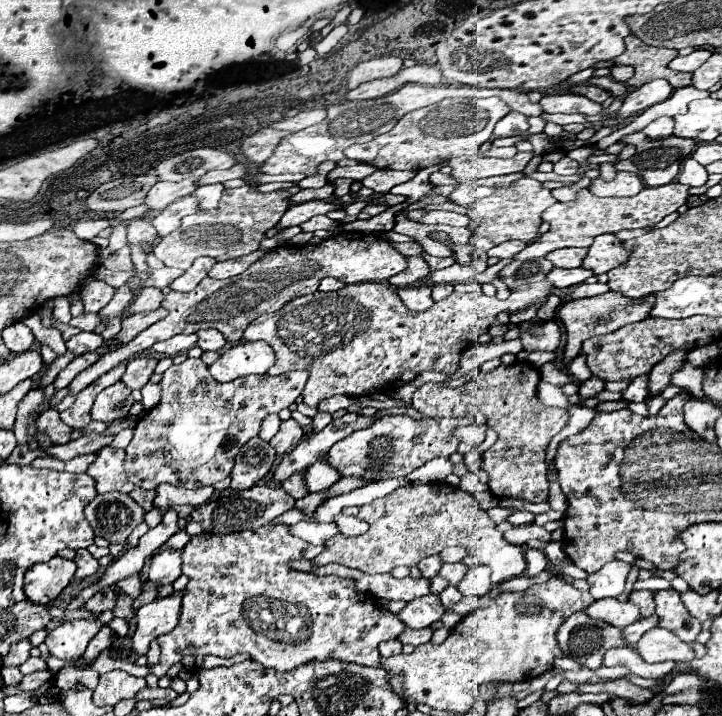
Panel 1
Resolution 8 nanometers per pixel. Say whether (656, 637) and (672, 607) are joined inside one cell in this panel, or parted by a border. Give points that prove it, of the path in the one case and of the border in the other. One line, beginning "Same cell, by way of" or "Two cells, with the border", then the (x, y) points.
Two cells, with the border (659, 625), (661, 628), (675, 633), (683, 642), (691, 643), (695, 641)

